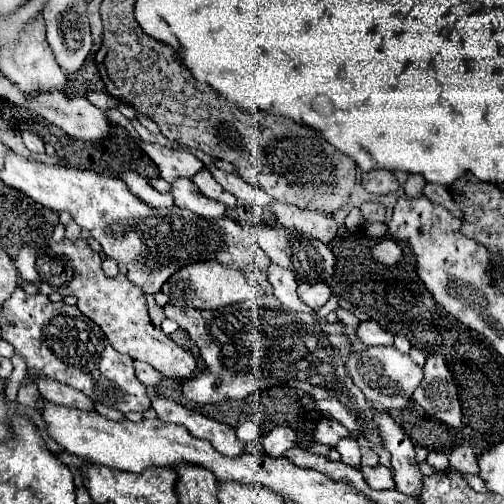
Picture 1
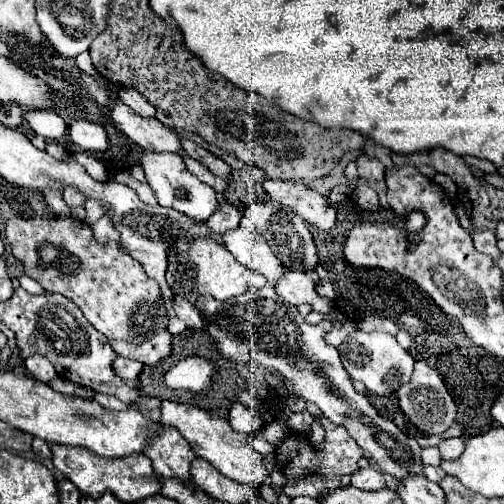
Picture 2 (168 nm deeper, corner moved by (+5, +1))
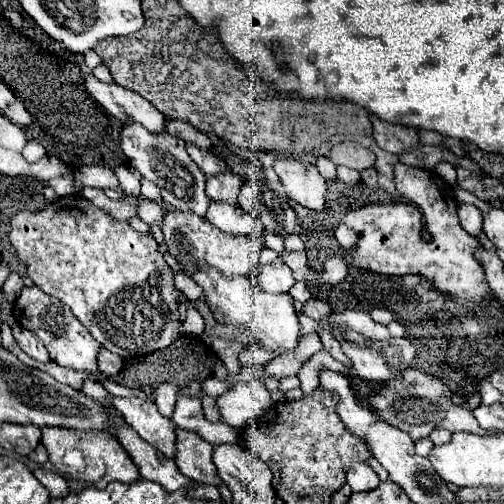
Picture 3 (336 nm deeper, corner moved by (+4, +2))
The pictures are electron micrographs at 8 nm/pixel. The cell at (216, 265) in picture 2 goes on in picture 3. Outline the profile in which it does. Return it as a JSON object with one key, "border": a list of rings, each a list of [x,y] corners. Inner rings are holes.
{"border":[[[168,210],[162,220],[162,230],[166,238],[166,246],[170,254],[184,264],[184,270],[188,276],[192,276],[194,270],[210,264],[218,268],[226,276],[234,274],[250,274],[260,258],[262,244],[248,236],[234,236],[226,234],[220,228],[214,228],[206,218],[194,214],[194,212],[182,212],[182,210]]]}

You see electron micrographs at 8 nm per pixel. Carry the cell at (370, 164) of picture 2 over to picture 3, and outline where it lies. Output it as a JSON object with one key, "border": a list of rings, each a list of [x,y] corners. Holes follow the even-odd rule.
{"border":[[[342,142],[342,144],[332,146],[332,150],[328,152],[328,158],[334,164],[344,164],[344,166],[354,168],[354,170],[370,168],[370,166],[374,166],[374,160],[376,160],[374,152],[364,148],[358,142]]]}

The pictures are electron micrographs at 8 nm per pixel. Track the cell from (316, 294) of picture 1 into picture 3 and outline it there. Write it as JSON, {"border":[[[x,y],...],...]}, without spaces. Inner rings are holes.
{"border":[[[276,258],[270,264],[258,264],[256,282],[264,292],[284,294],[294,286],[296,280],[292,276],[292,270],[280,258]]]}

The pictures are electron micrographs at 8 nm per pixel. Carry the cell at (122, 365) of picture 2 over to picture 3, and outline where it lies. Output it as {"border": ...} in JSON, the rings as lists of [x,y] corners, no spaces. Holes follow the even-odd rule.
{"border":[[[100,348],[100,352],[98,352],[98,370],[104,376],[114,376],[122,370],[122,358],[118,354],[112,354],[106,348]]]}

